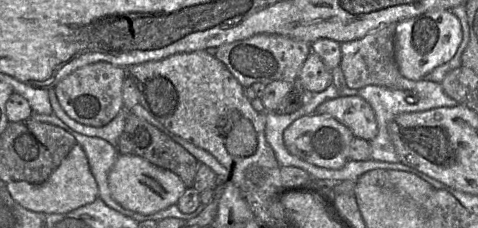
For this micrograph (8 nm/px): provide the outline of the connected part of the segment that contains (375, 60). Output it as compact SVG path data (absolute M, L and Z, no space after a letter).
M390 23L367 34L362 39L340 43L340 68L348 88L359 90L368 85L377 85L399 89L399 83L403 76L399 71L395 57L396 26L397 23Z

